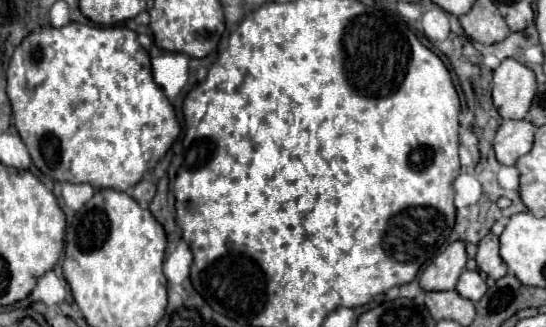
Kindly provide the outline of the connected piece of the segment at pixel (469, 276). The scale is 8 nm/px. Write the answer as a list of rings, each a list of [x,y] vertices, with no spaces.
[[[462,271],[460,279],[458,279],[458,285],[456,285],[456,291],[468,299],[468,301],[478,301],[482,299],[482,295],[486,293],[486,283],[482,279],[482,275],[478,271]]]

